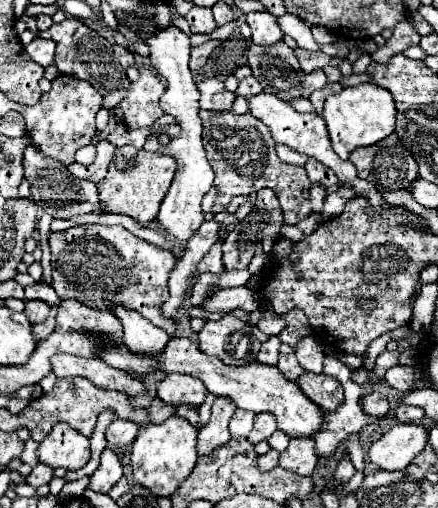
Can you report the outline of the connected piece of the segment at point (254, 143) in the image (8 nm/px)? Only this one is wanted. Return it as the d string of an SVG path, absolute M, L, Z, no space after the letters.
M202 110L200 118L204 122L204 148L208 154L208 162L214 168L216 180L214 186L218 188L218 200L212 206L212 212L224 212L230 198L234 196L248 196L260 188L272 188L278 198L280 206L286 214L292 214L292 224L300 222L304 216L312 212L308 190L310 180L306 176L306 170L300 166L284 164L276 154L276 144L270 136L268 126L264 126L260 120L252 118L250 114L234 114L232 110L224 112L208 112Z

